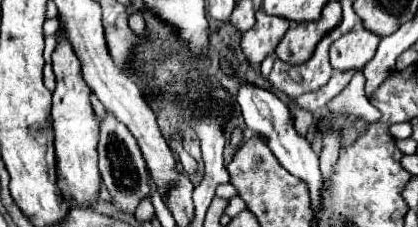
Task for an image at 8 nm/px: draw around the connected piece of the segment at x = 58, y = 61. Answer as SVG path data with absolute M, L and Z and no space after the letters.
M65 32L53 54L53 70L57 76L57 88L53 92L53 128L55 128L55 154L59 186L67 198L75 204L89 204L99 192L99 168L97 168L97 118L89 104L89 86L81 78L81 64L73 54L69 42L65 42Z

